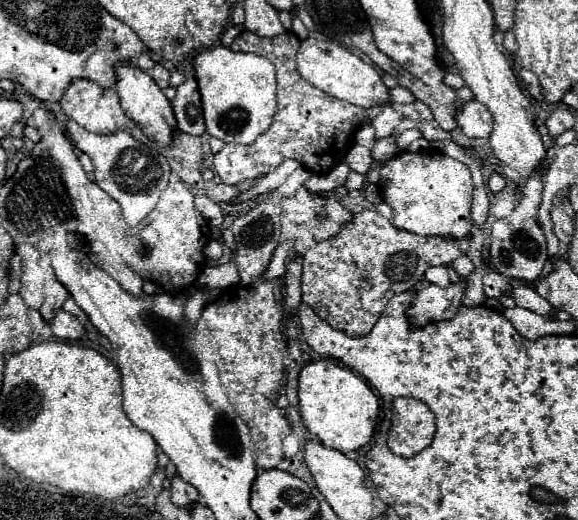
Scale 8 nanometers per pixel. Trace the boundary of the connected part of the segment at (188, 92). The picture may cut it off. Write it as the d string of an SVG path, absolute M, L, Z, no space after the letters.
M193 77L185 79L177 87L177 97L171 103L175 111L177 129L187 135L203 135L205 133L205 119L201 109L201 97L197 91L197 83Z

